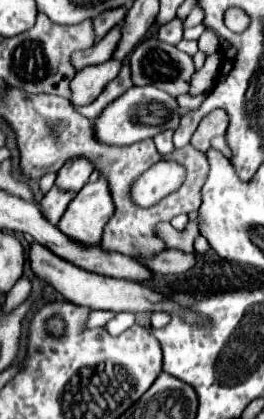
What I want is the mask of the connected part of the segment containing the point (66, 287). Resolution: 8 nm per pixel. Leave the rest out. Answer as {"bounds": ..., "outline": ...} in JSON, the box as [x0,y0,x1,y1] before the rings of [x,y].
{"bounds":[29,242,179,314],"outline":[[[37,242],[31,244],[29,260],[31,260],[31,268],[37,276],[47,280],[57,292],[61,292],[69,302],[73,302],[77,306],[85,306],[91,310],[111,310],[111,312],[155,312],[155,310],[165,310],[169,314],[179,312],[177,304],[163,300],[163,296],[159,296],[157,292],[153,292],[147,286],[141,286],[141,284],[129,282],[129,280],[99,276],[95,272],[87,272],[87,270],[51,254],[51,250],[47,250],[45,246],[41,246]]]}

